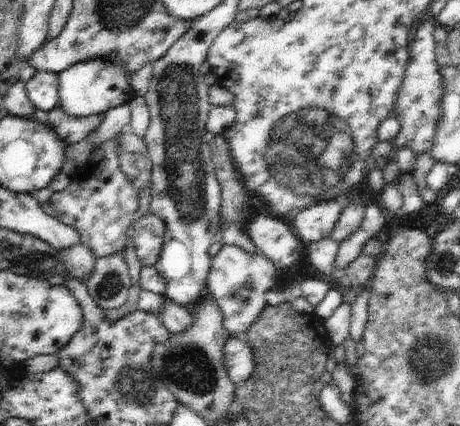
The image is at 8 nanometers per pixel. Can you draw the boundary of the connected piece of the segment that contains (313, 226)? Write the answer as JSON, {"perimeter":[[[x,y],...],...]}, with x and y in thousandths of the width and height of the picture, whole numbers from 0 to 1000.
{"perimeter":[[[739,460],[730,469],[713,474],[687,474],[683,484],[670,484],[635,507],[630,535],[643,549],[643,559],[661,573],[687,573],[717,554],[726,540],[726,526],[735,521],[743,493],[757,484],[757,465]]]}

